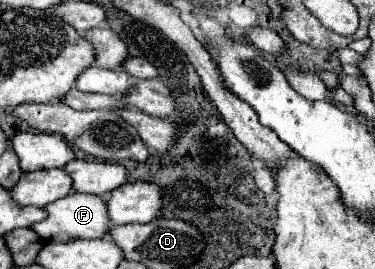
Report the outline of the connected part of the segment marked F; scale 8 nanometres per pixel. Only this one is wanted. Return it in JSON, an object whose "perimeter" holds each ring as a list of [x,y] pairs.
{"perimeter":[[[70,194],[54,204],[50,204],[50,208],[46,208],[46,212],[50,212],[50,216],[38,224],[34,224],[32,230],[36,230],[44,240],[50,242],[68,242],[68,240],[76,240],[76,238],[102,238],[108,234],[110,230],[110,218],[108,218],[108,208],[106,208],[106,200],[102,196],[94,196],[94,194]]]}

